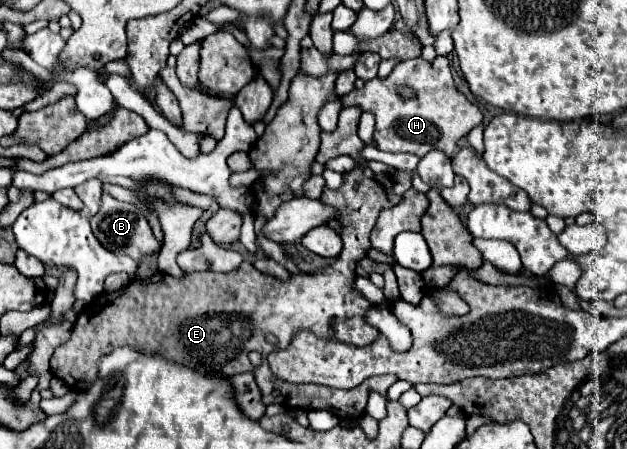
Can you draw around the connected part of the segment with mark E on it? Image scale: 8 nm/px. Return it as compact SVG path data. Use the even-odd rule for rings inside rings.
M357 165L345 173L345 183L339 189L325 189L321 199L347 211L347 215L339 219L343 223L341 239L345 241L345 249L331 267L313 275L293 275L287 283L259 273L251 263L243 263L239 271L227 275L195 271L173 277L157 271L149 279L135 279L117 293L117 299L109 301L109 295L103 293L79 313L69 341L59 345L51 355L51 373L71 391L83 393L99 379L99 359L109 355L115 347L129 347L219 379L253 371L263 405L279 403L307 411L325 409L341 419L361 417L365 413L367 393L379 391L385 395L387 387L397 381L395 375L371 377L353 389L331 389L327 385L291 385L275 379L267 365L267 355L275 347L287 347L301 331L355 347L369 345L377 335L377 329L363 321L363 311L369 309L371 303L353 291L353 279L355 263L365 257L365 251L371 247L369 233L375 227L377 215L385 207L399 203L399 197L393 193L393 179L389 175L375 175L369 167ZM267 333L277 337L277 345L265 339ZM249 351L263 355L259 369L251 367L247 359Z

